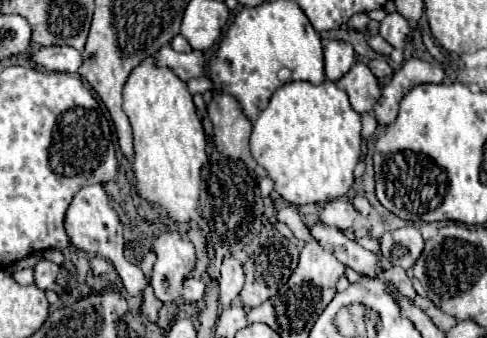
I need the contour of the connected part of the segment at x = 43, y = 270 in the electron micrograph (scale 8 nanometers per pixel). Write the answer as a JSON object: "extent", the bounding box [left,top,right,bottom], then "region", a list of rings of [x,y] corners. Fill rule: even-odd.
{"extent":[33,260,61,292],"region":[[[39,260],[33,268],[35,272],[35,284],[41,290],[55,290],[61,292],[61,286],[57,284],[57,274],[59,274],[59,266],[49,262],[49,260]]]}

